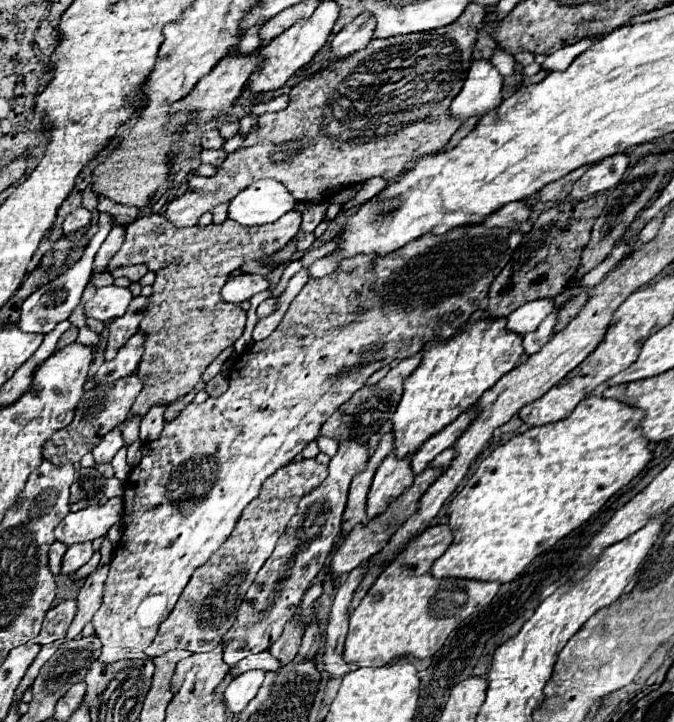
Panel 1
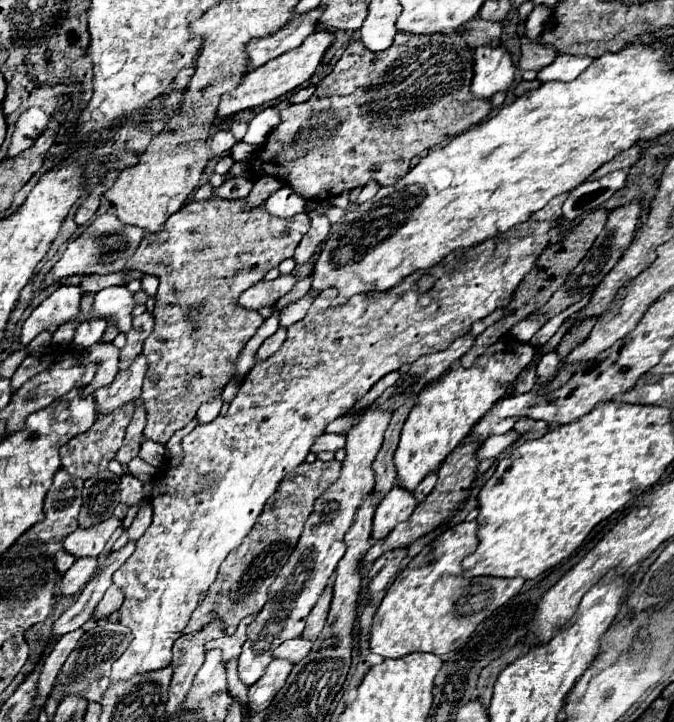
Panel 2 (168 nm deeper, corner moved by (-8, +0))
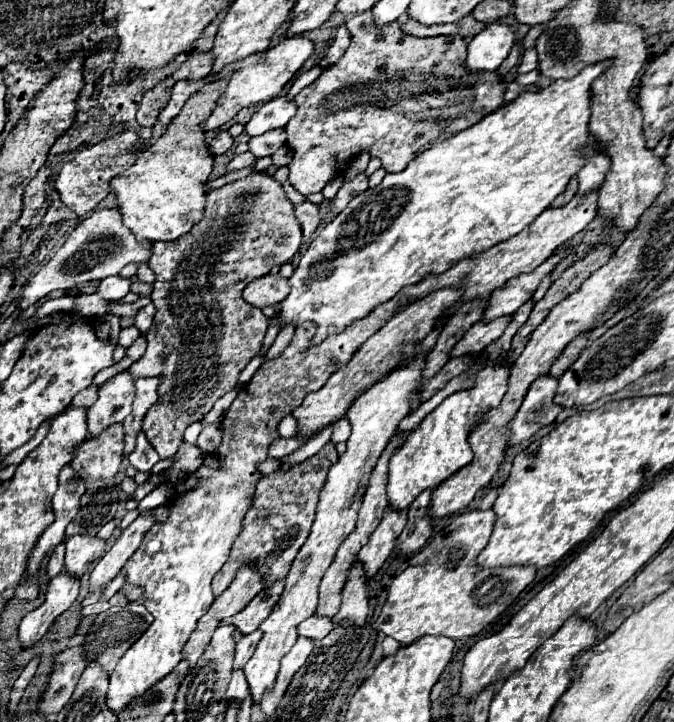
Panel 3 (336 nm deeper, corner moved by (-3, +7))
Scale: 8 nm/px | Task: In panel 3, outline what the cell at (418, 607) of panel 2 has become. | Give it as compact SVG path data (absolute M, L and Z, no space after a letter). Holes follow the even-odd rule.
M475 510L475 512L463 512L457 516L457 524L461 524L453 532L443 532L439 538L433 538L425 544L425 548L413 556L413 566L397 574L391 582L387 602L383 606L381 616L375 622L375 628L379 632L385 632L387 636L393 636L403 646L415 642L421 636L427 634L441 634L449 638L463 638L463 636L475 636L479 634L487 624L491 624L497 616L501 616L515 598L533 582L537 568L535 566L511 566L511 568L491 568L481 570L473 576L477 570L477 556L487 546L489 536L493 534L493 524L497 520L497 514L493 510Z

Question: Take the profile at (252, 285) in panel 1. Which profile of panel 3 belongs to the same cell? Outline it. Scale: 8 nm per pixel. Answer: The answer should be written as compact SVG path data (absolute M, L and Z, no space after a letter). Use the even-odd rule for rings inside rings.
M267 274L263 278L253 280L245 288L243 298L257 308L265 308L265 306L275 306L287 294L289 294L289 282L285 278L275 276L275 274Z

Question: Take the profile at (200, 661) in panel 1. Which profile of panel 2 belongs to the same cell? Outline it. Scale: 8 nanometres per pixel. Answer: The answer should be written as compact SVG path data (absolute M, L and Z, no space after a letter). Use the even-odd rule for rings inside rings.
M256 615L252 617L246 617L240 631L236 631L232 637L220 637L220 639L214 639L214 641L208 641L206 643L206 651L210 649L220 649L222 651L222 663L228 663L232 659L236 659L240 655L240 649L242 649L242 643L246 641L246 627L248 623L254 619Z

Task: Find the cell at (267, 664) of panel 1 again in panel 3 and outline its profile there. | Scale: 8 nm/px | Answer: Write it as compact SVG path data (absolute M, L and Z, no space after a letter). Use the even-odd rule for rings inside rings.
M311 616L309 620L301 622L301 628L299 628L299 636L309 636L313 640L323 640L331 630L335 628L333 624L333 618L329 616Z

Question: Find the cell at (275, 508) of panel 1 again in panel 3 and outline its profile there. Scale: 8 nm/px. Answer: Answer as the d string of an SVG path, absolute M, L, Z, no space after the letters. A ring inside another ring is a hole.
M327 442L315 456L293 466L289 472L279 470L273 474L261 476L261 480L257 482L257 488L255 488L253 504L245 514L243 530L237 536L237 540L233 542L231 556L227 558L223 568L213 578L215 596L219 596L225 588L229 588L235 572L239 570L241 564L245 564L245 560L253 560L253 564L257 564L257 568L261 568L261 572L265 572L267 584L271 584L273 580L285 578L285 574L289 572L291 560L297 556L299 548L305 544L305 540L309 536L311 524L315 520L319 492L327 480L327 472L331 468L331 464L335 464L337 458L339 456L337 456L335 444Z

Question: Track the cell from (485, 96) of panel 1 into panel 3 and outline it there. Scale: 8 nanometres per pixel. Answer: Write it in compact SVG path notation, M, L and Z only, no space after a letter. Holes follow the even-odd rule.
M491 22L469 42L467 68L493 72L507 58L511 46L515 42L513 30L503 22Z

